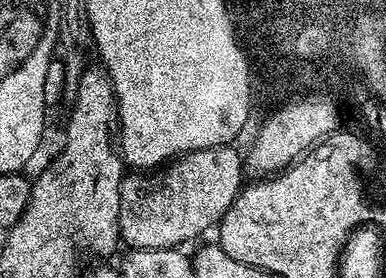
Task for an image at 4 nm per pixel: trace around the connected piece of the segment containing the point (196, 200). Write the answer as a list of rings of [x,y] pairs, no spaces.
[[[231,145],[185,153],[154,171],[128,172],[119,188],[122,244],[133,249],[170,249],[176,244],[175,237],[185,236],[187,229],[214,230],[244,181],[244,158]]]

